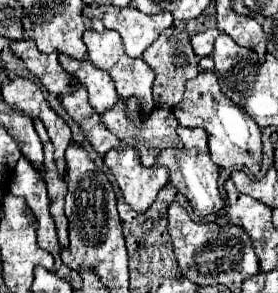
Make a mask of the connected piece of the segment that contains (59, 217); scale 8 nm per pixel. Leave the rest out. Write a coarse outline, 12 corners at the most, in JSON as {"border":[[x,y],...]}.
{"border":[[40,118],[34,128],[44,146],[44,178],[50,214],[62,246],[68,246],[64,214],[66,182],[54,162],[54,146]]}

